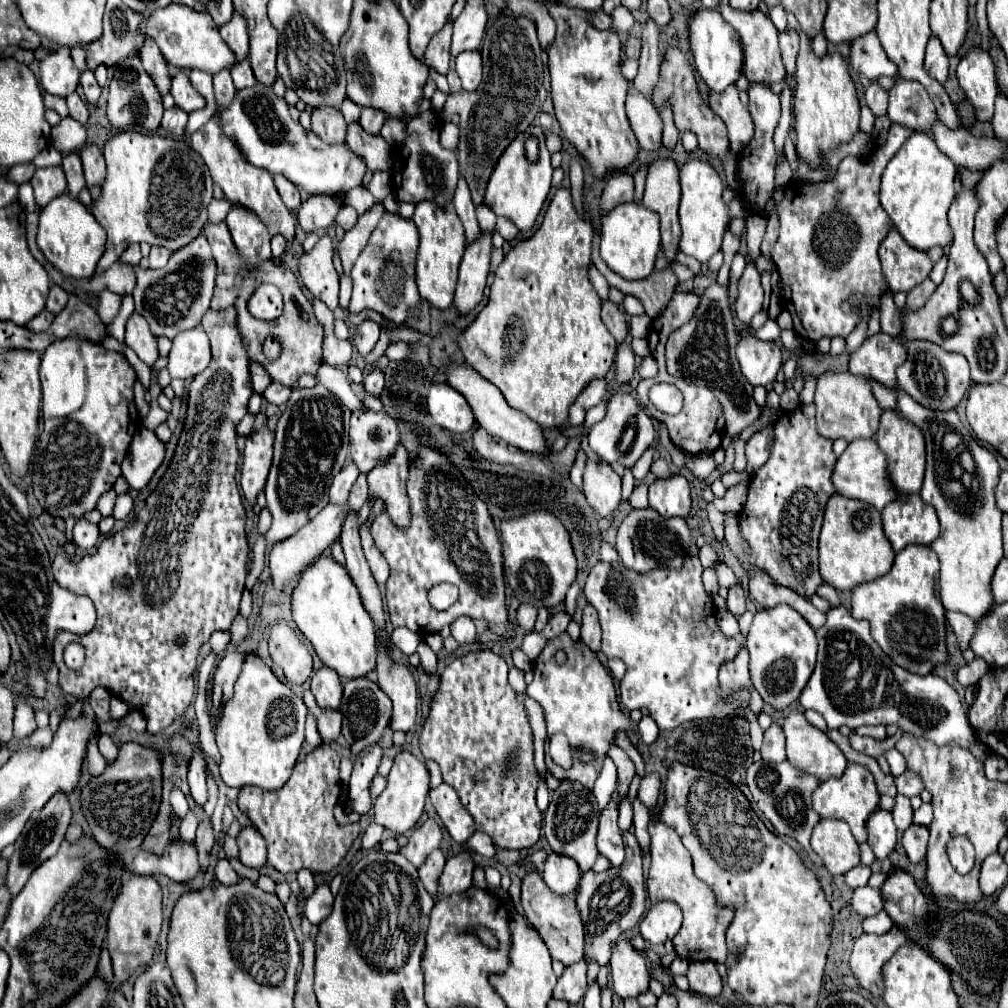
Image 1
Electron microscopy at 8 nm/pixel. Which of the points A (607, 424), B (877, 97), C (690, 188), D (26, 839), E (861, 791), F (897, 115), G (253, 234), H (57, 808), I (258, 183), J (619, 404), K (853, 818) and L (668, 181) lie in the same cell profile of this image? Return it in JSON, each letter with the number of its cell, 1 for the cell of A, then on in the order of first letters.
{"A":1,"B":2,"C":3,"D":4,"E":5,"F":6,"G":7,"H":4,"I":8,"J":1,"K":5,"L":9}

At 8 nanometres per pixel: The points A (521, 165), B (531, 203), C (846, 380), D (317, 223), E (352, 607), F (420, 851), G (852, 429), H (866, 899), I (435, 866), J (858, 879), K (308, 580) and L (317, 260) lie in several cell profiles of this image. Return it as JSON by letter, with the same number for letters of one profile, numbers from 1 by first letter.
{"A":1,"B":1,"C":2,"D":3,"E":4,"F":5,"G":2,"H":6,"I":7,"J":8,"K":4,"L":9}

